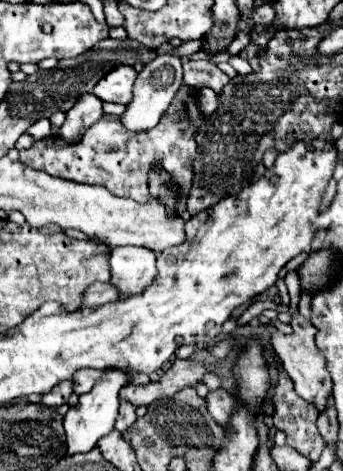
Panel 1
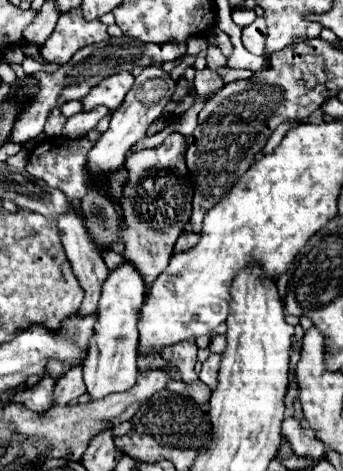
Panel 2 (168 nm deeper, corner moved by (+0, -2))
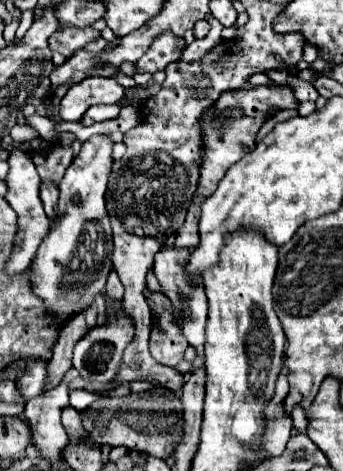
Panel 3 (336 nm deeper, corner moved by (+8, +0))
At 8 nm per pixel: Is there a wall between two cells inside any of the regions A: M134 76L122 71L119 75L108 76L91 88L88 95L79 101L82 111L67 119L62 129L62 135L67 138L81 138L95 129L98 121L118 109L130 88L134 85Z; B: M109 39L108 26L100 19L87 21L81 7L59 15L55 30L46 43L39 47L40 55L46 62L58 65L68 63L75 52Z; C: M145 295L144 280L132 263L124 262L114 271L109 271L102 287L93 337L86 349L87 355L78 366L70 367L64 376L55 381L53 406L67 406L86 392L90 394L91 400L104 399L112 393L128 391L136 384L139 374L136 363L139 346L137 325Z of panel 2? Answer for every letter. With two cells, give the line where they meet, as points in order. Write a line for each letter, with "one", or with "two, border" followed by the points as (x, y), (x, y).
A: two, border (82, 111), (89, 110), (99, 104), (106, 106), (112, 111)
B: one
C: two, border (80, 364), (83, 384), (87, 391)

